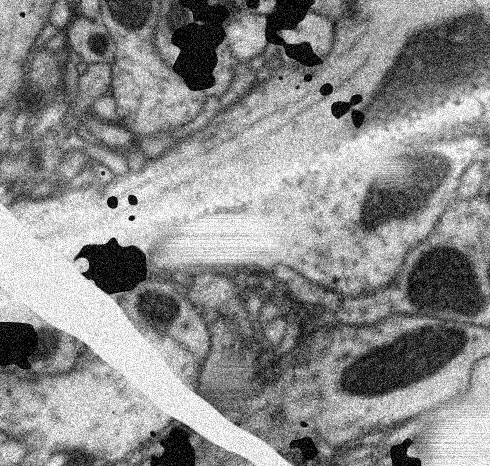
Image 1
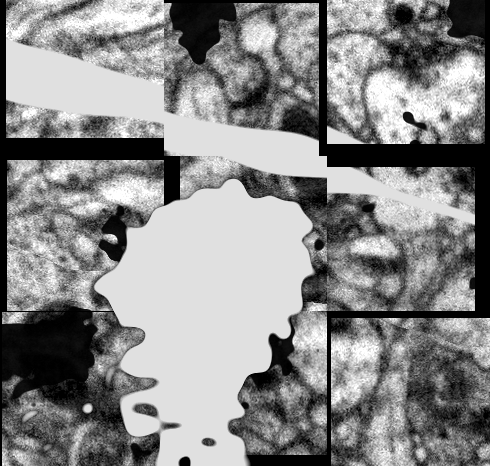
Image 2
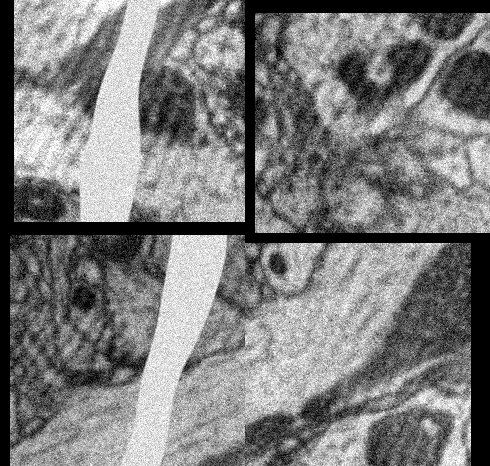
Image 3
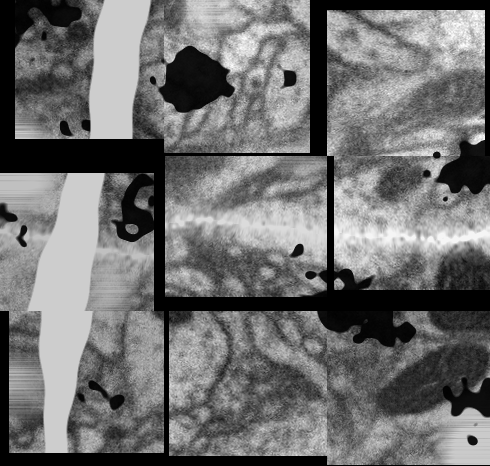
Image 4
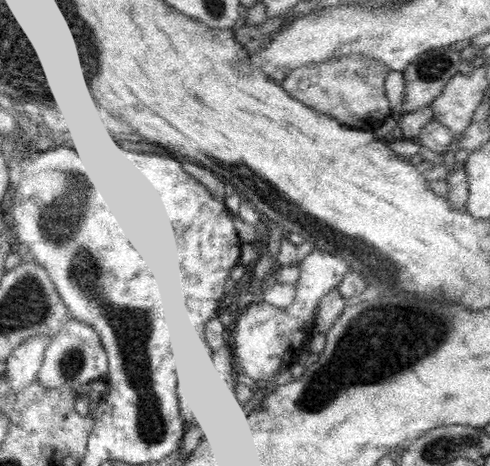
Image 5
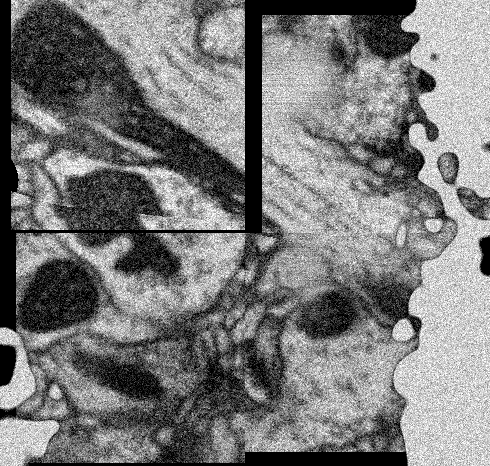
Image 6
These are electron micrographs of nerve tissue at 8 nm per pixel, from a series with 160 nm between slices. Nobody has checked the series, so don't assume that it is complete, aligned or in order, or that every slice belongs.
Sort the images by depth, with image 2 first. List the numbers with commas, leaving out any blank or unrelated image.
2, 4, 1, 6, 3, 5

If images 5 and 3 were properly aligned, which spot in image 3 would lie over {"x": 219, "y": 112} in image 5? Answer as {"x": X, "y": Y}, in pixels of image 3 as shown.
{"x": 285, "y": 364}

